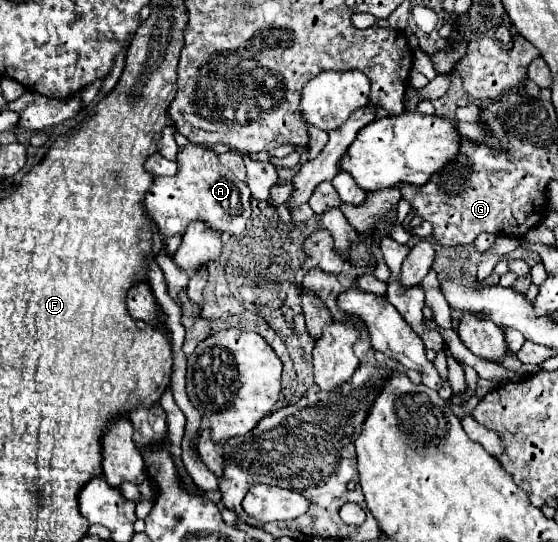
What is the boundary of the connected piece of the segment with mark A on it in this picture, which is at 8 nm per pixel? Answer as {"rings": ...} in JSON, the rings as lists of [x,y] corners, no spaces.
{"rings":[[[186,145],[178,149],[178,173],[172,177],[156,177],[154,185],[146,195],[146,211],[156,221],[160,233],[168,239],[174,235],[184,235],[190,223],[202,221],[222,235],[240,235],[246,221],[252,215],[250,201],[252,195],[248,185],[240,181],[232,171],[220,165],[218,155],[202,145]]]}

